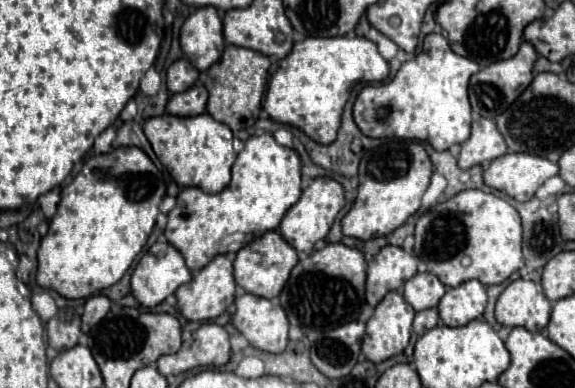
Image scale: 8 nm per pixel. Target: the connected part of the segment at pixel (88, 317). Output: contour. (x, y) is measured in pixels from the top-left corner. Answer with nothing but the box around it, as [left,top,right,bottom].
[83,296,111,332]

